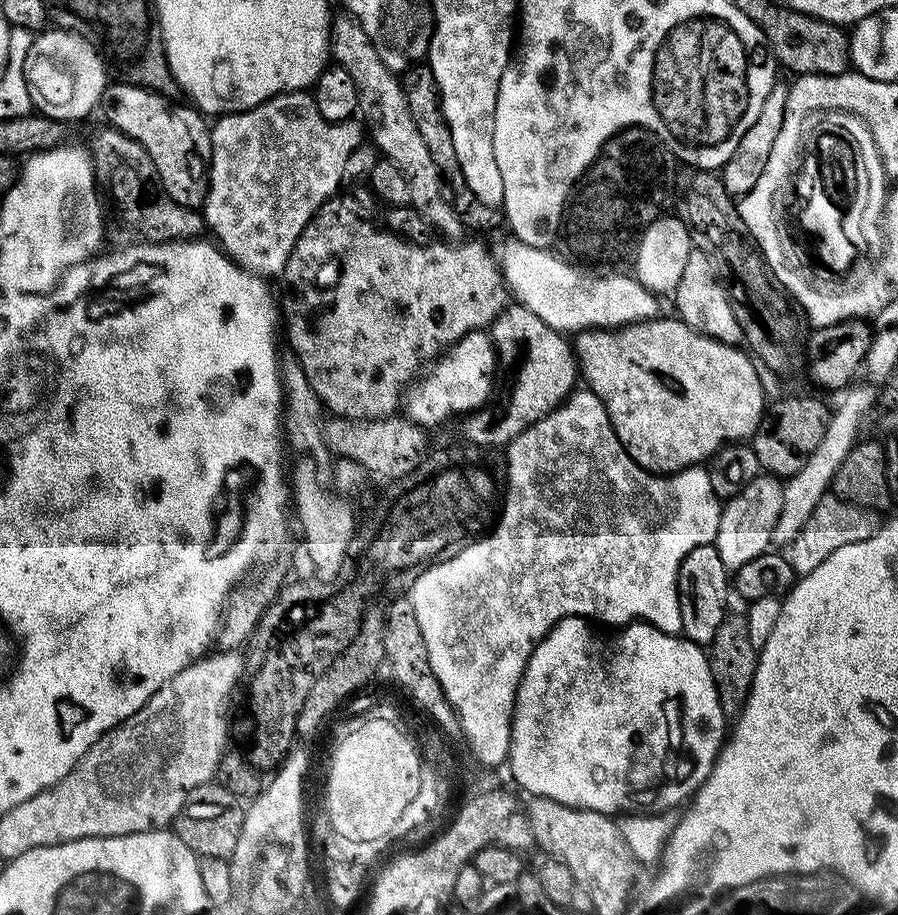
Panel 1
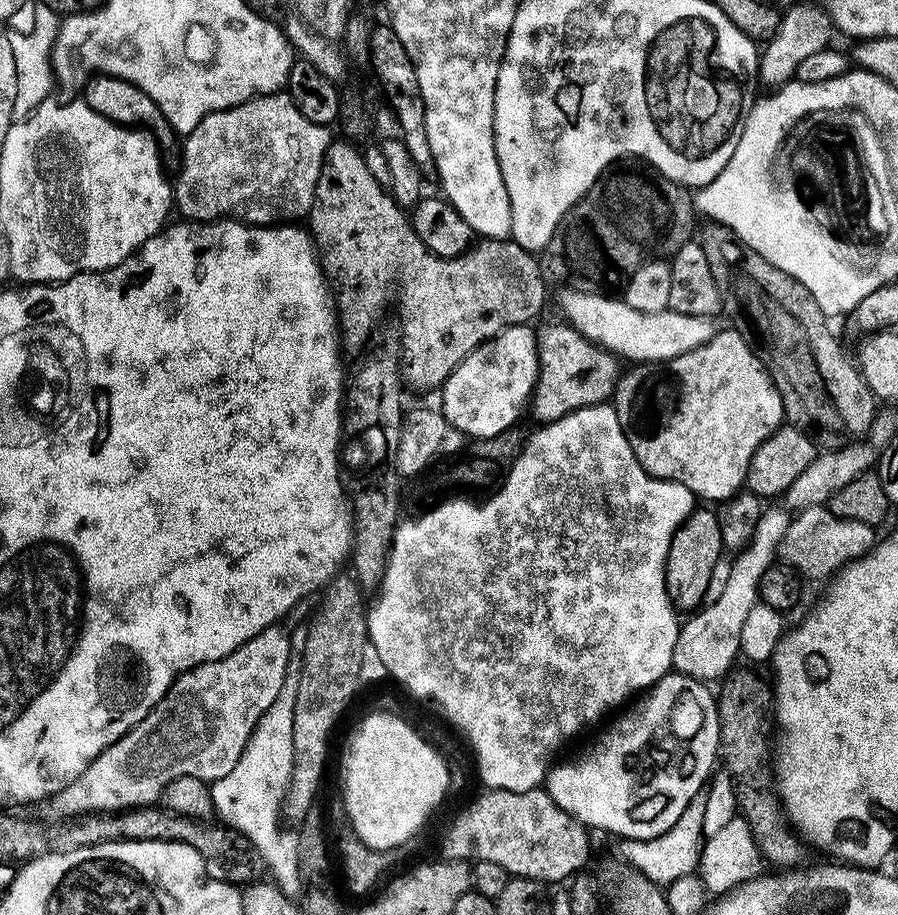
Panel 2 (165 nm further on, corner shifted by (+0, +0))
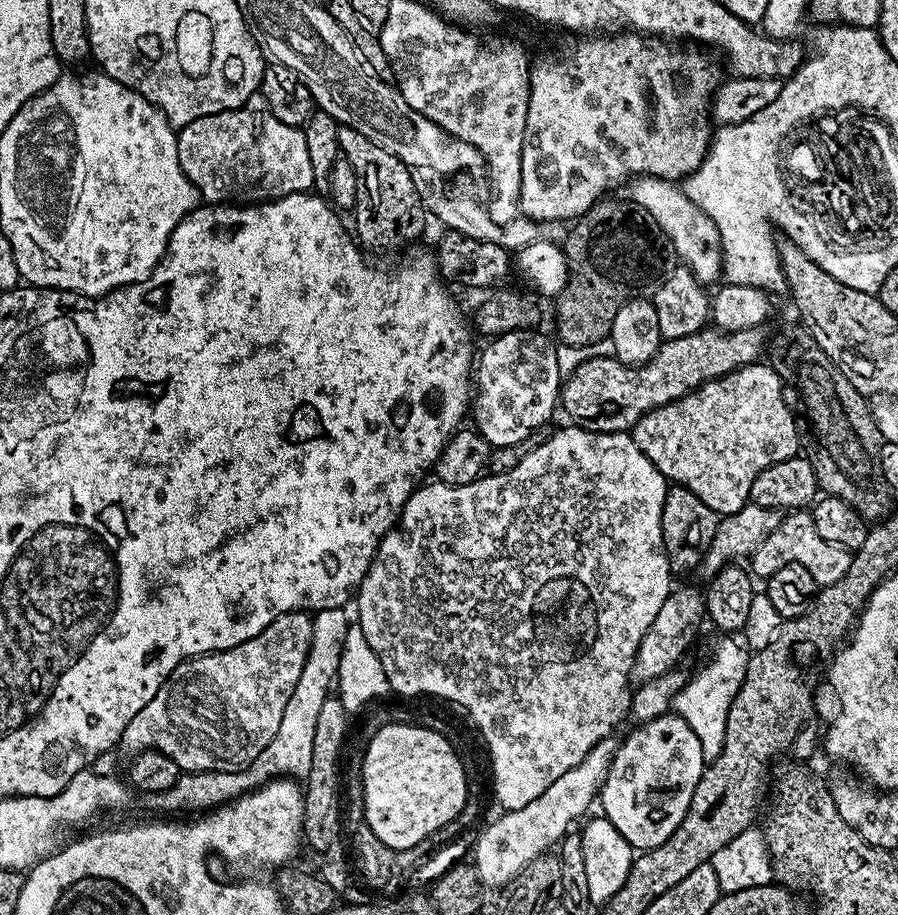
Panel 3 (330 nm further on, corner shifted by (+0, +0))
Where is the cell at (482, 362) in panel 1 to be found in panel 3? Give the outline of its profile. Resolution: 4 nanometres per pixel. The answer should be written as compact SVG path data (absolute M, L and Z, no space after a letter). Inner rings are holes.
M517 330L503 332L501 336L489 339L484 353L479 353L474 368L474 395L470 400L470 420L477 432L481 432L486 442L493 448L523 444L538 428L549 422L552 411L558 408L562 391L562 373L558 366L557 345L547 340L540 330Z

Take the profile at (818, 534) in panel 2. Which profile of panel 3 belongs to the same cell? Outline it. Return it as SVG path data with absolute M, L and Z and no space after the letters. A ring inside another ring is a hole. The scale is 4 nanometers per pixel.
M796 510L785 515L781 519L778 530L774 530L774 534L770 534L770 538L766 538L766 542L762 542L762 546L758 546L758 550L752 552L750 572L753 577L767 578L782 567L798 563L813 575L817 586L823 586L830 582L838 582L838 578L846 574L851 561L852 552L849 549L843 548L841 544L835 544L832 540L827 540L818 530L818 526L814 526L811 511Z

